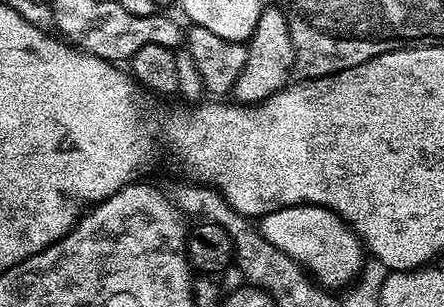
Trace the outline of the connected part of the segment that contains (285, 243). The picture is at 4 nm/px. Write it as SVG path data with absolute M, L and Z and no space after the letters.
M294 204L273 210L258 221L257 229L265 242L295 260L300 268L310 273L316 285L327 290L346 289L365 264L365 249L355 229L333 210L316 204Z

